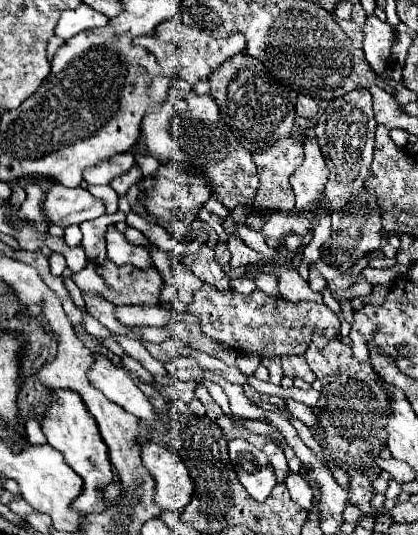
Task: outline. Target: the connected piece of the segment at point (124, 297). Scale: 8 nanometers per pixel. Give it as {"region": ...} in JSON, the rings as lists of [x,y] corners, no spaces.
{"region":[[[107,260],[105,266],[99,266],[99,274],[109,284],[105,298],[115,306],[127,306],[127,304],[155,306],[161,302],[159,298],[161,298],[163,282],[155,268],[149,270],[139,270],[133,266],[119,268]]]}

